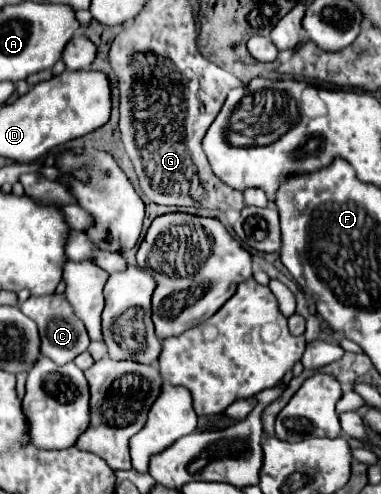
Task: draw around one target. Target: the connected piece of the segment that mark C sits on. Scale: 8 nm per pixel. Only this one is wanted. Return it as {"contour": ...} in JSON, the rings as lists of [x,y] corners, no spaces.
{"contour":[[[44,295],[44,297],[30,297],[28,301],[24,301],[20,305],[20,311],[24,315],[28,315],[32,321],[36,321],[38,331],[40,331],[40,351],[44,357],[52,359],[58,365],[70,363],[74,361],[74,357],[78,357],[80,353],[84,353],[90,345],[90,337],[86,333],[84,323],[74,315],[72,307],[68,305],[68,299],[64,295]]]}

